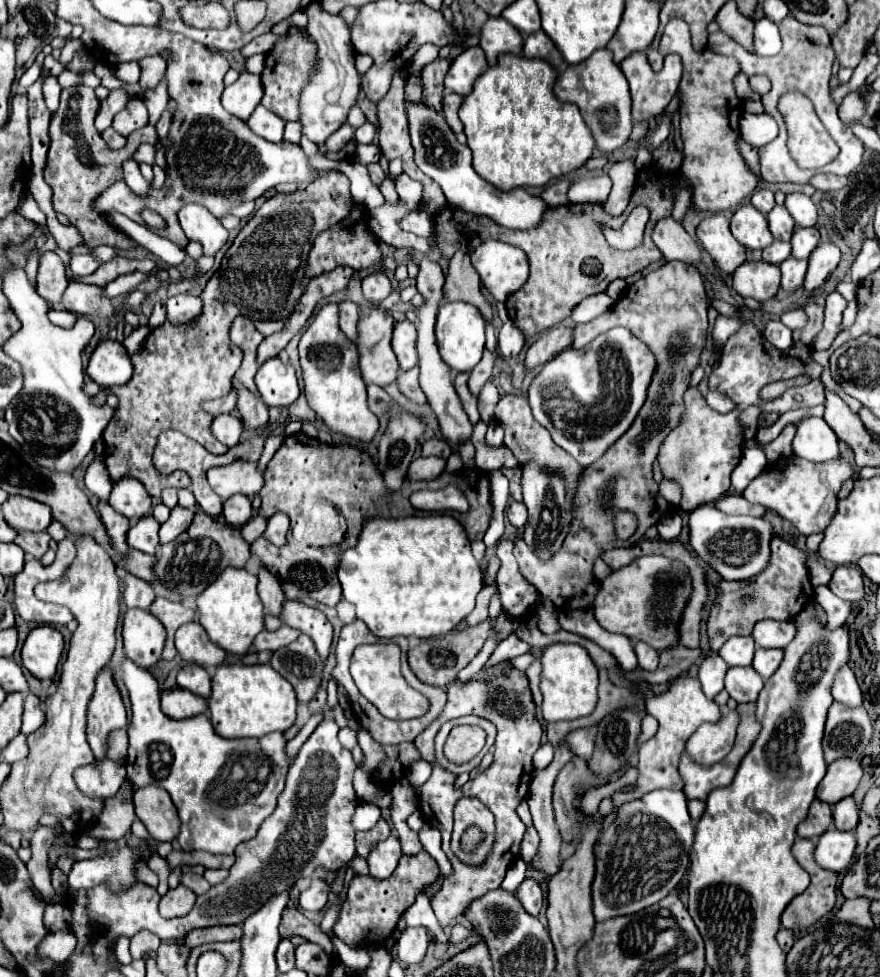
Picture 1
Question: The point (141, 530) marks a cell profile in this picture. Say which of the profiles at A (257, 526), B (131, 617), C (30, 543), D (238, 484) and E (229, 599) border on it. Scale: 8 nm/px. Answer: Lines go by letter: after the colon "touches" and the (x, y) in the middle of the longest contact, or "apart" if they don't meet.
A: apart
B: apart
C: apart
D: apart
E: apart

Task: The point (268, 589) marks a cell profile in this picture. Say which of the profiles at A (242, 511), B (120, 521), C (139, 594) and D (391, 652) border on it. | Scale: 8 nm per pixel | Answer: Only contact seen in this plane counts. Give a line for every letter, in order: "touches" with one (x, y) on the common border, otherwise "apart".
A: apart
B: apart
C: apart
D: apart

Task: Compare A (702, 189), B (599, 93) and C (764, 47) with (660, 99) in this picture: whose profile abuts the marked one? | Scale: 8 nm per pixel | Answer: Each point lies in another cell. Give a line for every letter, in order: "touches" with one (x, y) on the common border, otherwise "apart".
A: touches (682, 68)
B: touches (628, 89)
C: apart

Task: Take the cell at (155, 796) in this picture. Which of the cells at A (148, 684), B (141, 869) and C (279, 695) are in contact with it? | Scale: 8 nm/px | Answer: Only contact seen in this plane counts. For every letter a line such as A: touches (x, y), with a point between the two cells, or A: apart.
A: touches (171, 800)
B: apart
C: apart

